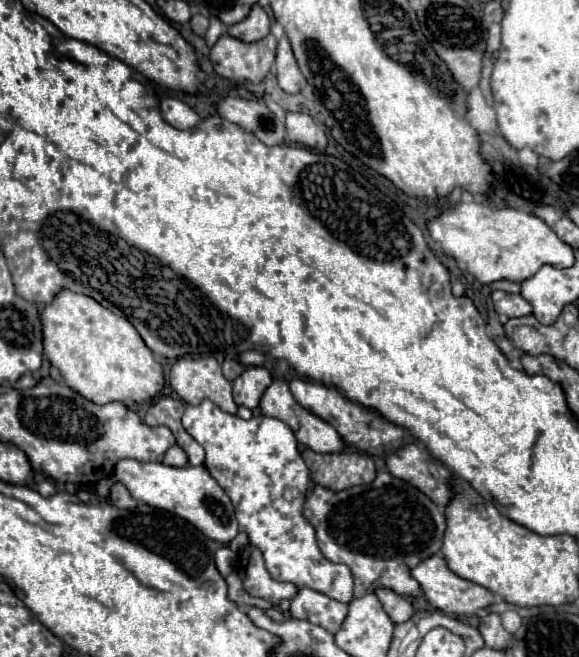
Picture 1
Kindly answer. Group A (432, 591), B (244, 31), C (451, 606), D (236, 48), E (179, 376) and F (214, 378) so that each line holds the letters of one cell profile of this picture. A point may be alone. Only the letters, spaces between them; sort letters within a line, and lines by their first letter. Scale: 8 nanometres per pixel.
A C
B
D
E F

